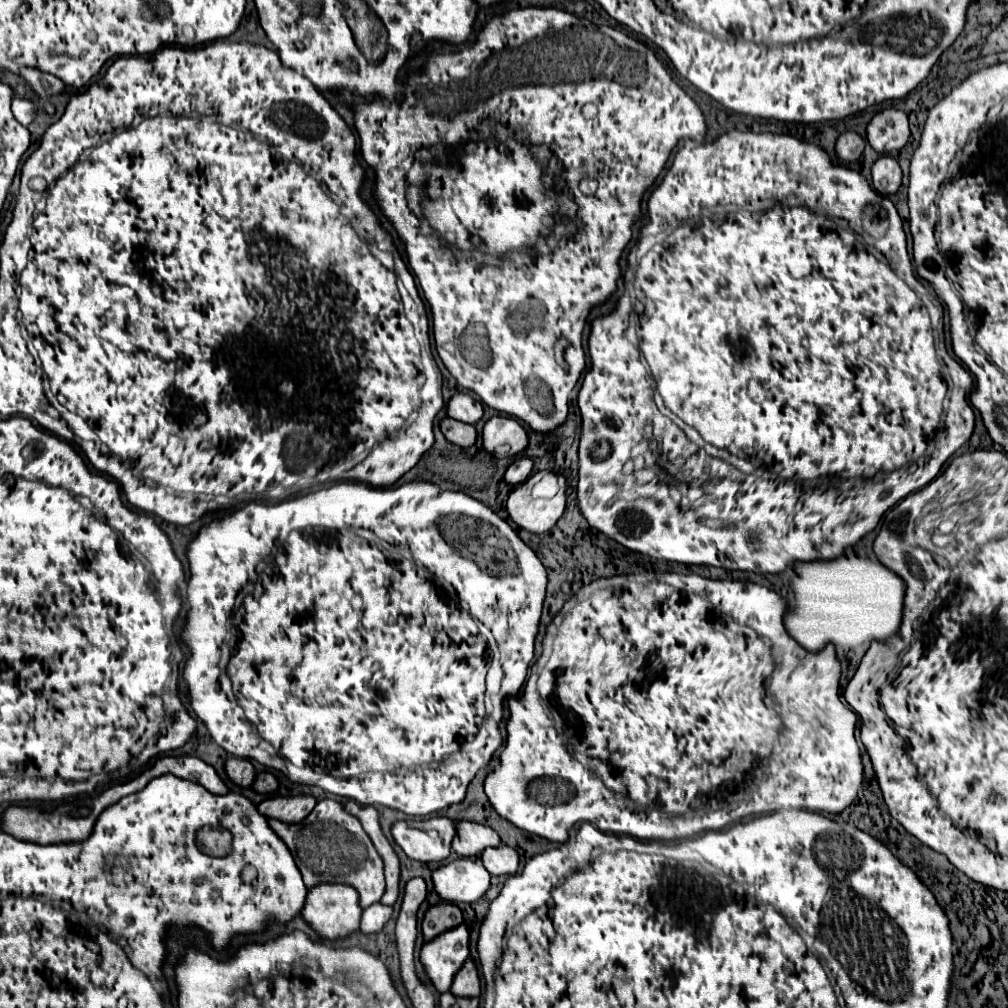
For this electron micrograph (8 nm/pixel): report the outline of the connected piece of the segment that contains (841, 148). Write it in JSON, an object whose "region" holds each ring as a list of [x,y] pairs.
{"region":[[[846,132],[836,140],[834,152],[840,162],[854,162],[864,150],[864,140],[856,132]]]}

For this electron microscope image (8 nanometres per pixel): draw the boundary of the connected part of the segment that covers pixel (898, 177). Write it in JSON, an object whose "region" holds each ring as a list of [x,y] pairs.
{"region":[[[882,156],[872,166],[872,186],[876,192],[890,196],[900,188],[902,182],[902,170],[898,162],[890,156]]]}

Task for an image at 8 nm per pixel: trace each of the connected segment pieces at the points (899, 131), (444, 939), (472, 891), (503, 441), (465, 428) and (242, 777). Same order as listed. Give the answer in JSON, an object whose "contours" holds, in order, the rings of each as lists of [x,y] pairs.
{"contours":[[[[894,108],[878,112],[866,128],[866,140],[880,156],[904,148],[908,138],[910,138],[908,116],[902,110]]],[[[464,924],[444,932],[442,936],[436,936],[420,950],[420,962],[424,964],[426,976],[440,994],[450,990],[454,974],[468,956],[468,928]]],[[[456,858],[432,872],[432,884],[444,902],[470,904],[490,888],[490,874],[478,860]]],[[[494,416],[484,424],[482,446],[496,458],[510,458],[528,446],[528,434],[518,420]]],[[[442,418],[440,420],[440,430],[444,438],[460,448],[470,448],[476,442],[476,430],[470,424],[452,420],[452,418]]],[[[230,758],[226,760],[226,776],[242,786],[242,788],[248,788],[252,782],[254,782],[254,766],[250,760],[244,760],[244,758]]]]}

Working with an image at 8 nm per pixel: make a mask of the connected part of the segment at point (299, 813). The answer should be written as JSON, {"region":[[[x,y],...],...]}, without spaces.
{"region":[[[270,796],[258,804],[258,812],[268,818],[276,818],[282,822],[300,822],[306,818],[312,808],[316,806],[316,800],[312,796]]]}

